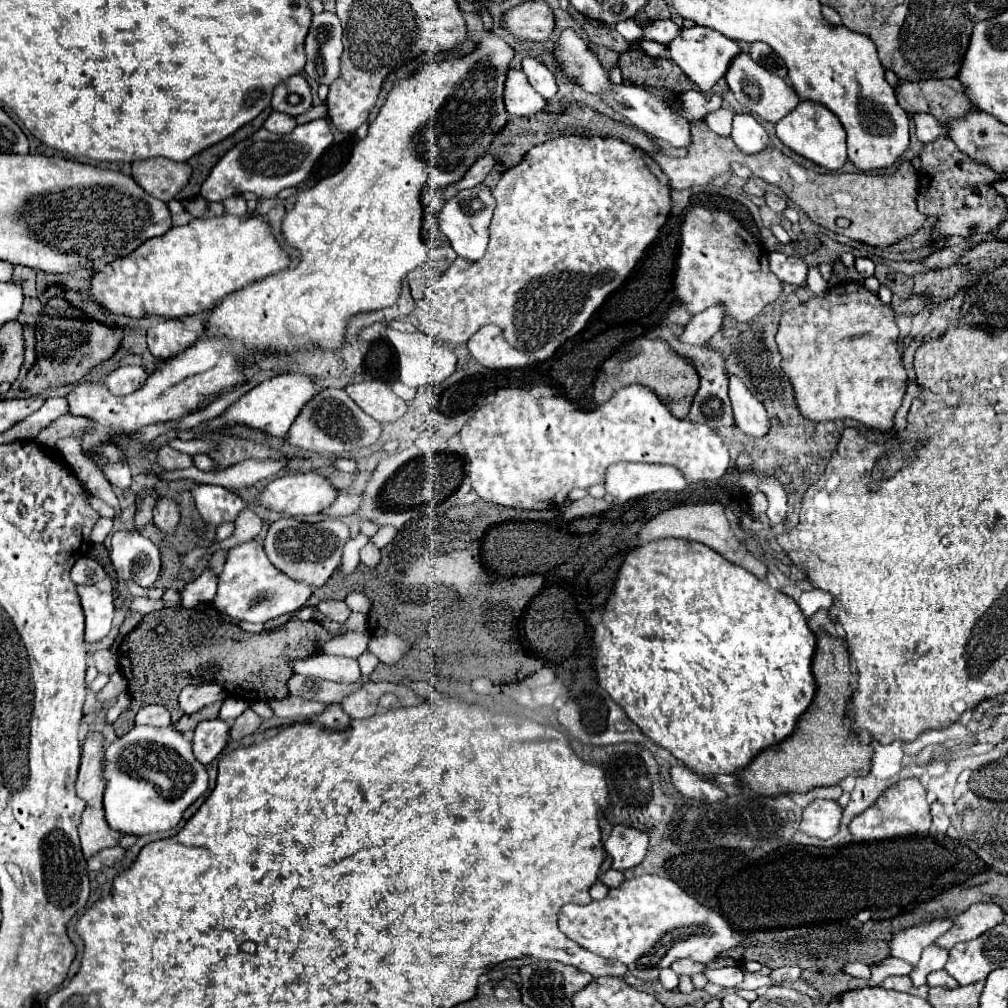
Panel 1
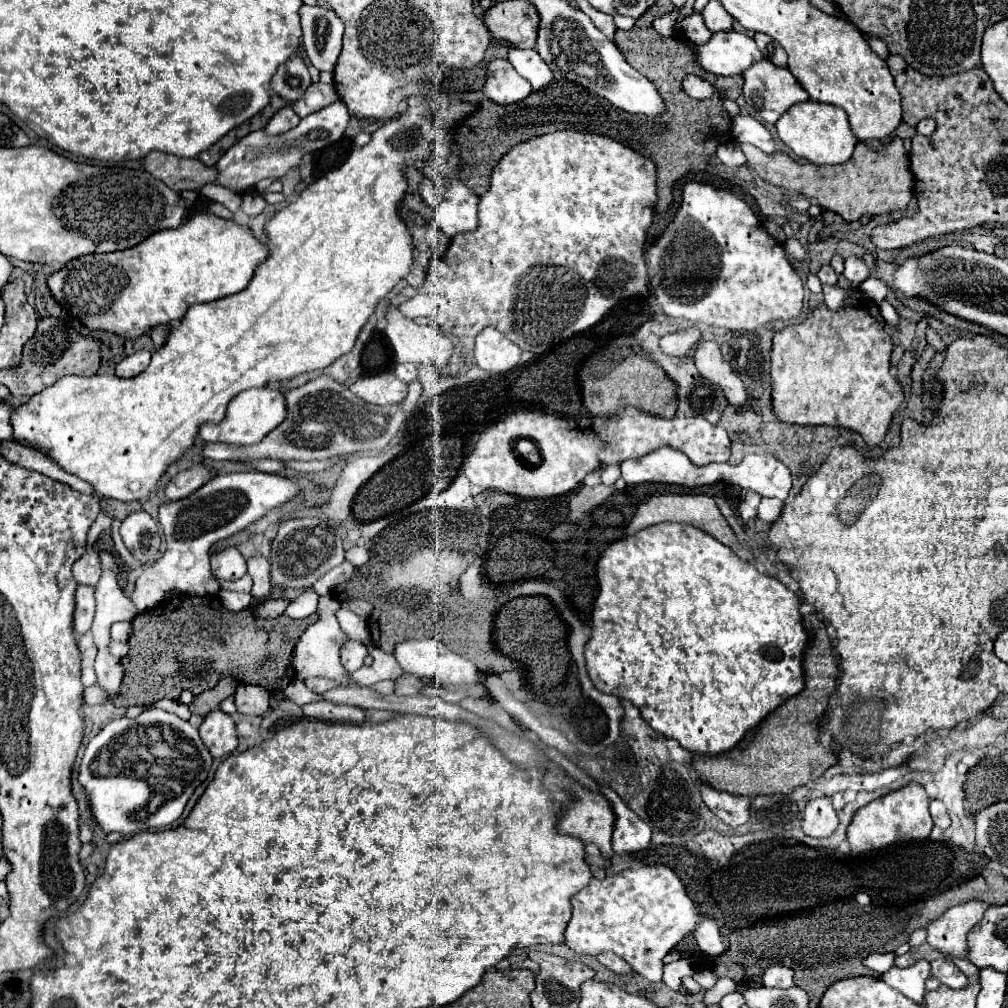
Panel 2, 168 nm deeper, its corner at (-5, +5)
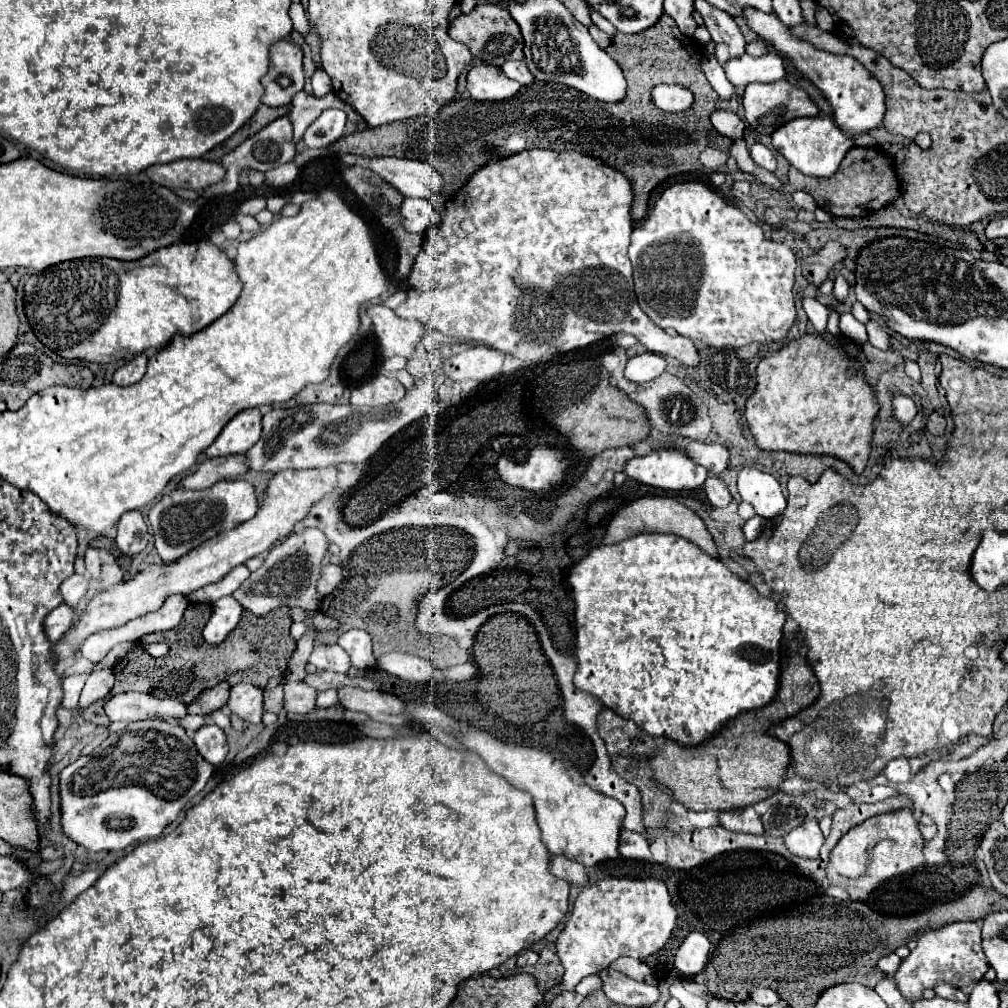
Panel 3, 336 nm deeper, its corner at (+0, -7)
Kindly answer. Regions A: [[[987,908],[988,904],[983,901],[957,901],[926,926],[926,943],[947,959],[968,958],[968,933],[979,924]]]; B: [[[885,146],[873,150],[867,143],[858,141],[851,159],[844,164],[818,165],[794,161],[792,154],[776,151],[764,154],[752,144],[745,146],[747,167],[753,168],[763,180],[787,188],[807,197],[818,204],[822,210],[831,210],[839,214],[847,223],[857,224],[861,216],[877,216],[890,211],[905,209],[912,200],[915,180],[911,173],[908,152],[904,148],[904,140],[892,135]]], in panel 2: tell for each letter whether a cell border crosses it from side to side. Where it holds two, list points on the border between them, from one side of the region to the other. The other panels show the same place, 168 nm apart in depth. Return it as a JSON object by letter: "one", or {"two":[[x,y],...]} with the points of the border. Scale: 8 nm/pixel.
{"A":"one","B":"one"}

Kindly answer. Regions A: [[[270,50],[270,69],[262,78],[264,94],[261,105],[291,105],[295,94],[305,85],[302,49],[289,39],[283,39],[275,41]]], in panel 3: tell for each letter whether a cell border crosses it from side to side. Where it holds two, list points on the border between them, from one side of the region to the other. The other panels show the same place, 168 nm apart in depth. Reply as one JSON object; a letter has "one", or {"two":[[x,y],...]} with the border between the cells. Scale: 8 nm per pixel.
{"A":"one"}

